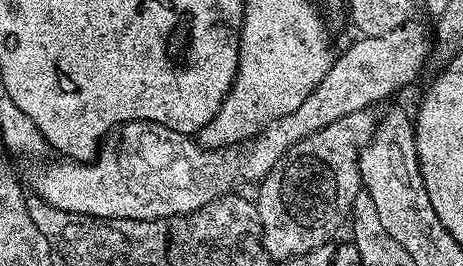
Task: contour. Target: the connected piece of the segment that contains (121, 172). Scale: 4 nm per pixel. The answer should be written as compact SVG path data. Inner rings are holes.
M411 22L392 30L383 36L362 36L347 52L333 57L328 74L314 87L314 92L300 102L292 110L292 114L284 114L284 118L276 118L262 133L245 146L228 148L203 148L193 135L177 132L155 120L130 120L126 124L118 124L110 129L103 139L95 157L89 162L79 162L74 158L59 159L59 164L46 164L34 177L30 184L33 195L47 200L60 210L68 210L89 216L102 218L132 218L133 220L155 220L168 216L179 216L200 210L208 206L208 202L219 200L222 196L233 193L237 184L250 184L263 180L280 162L280 158L293 144L324 130L324 126L332 126L332 122L341 120L348 114L365 112L373 109L377 100L393 94L397 88L406 88L422 72L426 60L432 56L432 40L426 28L417 22Z

